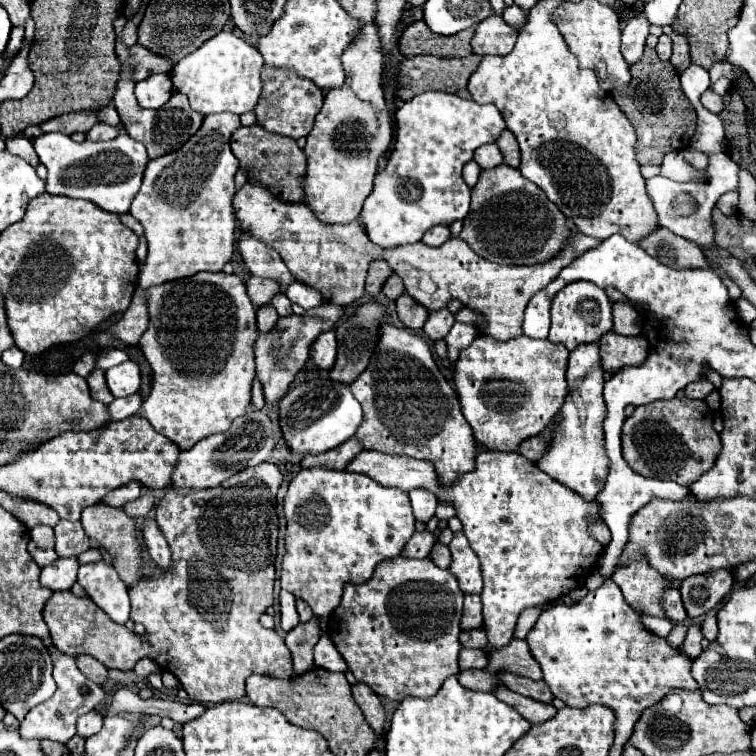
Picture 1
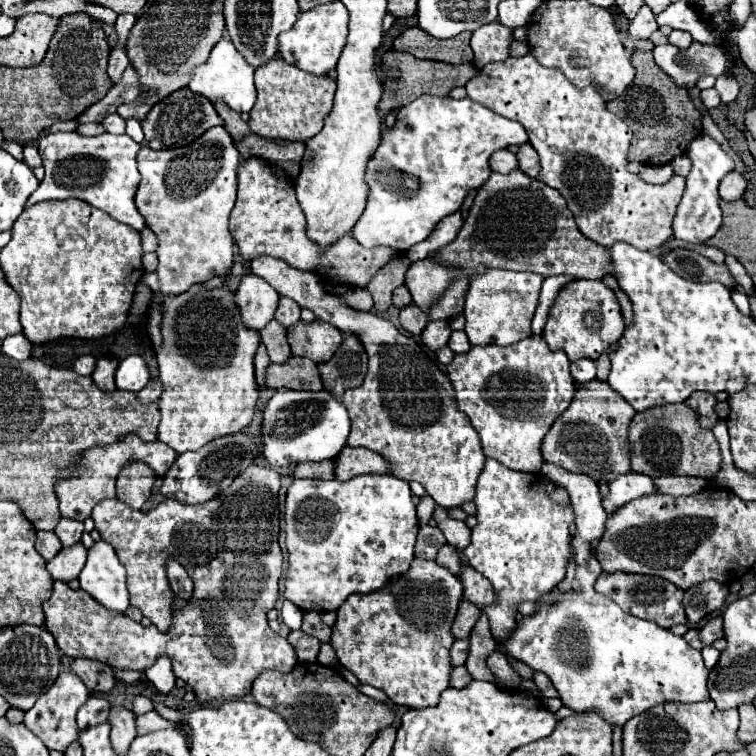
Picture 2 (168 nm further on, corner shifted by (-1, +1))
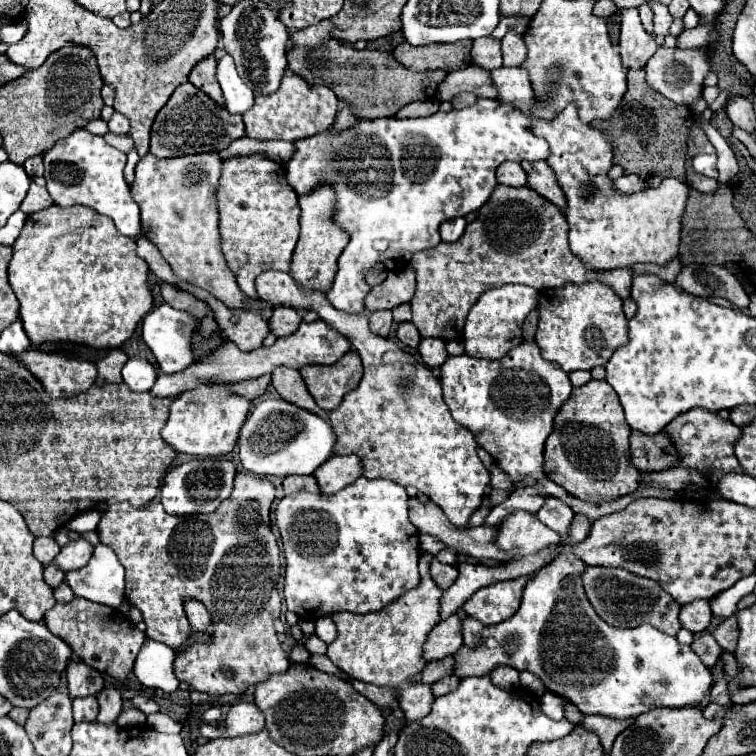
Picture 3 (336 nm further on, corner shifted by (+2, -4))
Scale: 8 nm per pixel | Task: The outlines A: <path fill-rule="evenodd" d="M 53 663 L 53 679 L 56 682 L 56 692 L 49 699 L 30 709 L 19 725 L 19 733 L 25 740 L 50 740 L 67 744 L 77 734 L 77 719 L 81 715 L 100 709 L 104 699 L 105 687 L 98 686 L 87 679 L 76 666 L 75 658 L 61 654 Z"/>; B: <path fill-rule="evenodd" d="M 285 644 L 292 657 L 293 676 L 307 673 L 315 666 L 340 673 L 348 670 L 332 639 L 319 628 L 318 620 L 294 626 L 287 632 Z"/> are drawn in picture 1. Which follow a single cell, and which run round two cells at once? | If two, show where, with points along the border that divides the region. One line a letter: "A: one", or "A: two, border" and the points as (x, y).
A: one
B: two, border (322, 632), (314, 645), (313, 663), (315, 665)

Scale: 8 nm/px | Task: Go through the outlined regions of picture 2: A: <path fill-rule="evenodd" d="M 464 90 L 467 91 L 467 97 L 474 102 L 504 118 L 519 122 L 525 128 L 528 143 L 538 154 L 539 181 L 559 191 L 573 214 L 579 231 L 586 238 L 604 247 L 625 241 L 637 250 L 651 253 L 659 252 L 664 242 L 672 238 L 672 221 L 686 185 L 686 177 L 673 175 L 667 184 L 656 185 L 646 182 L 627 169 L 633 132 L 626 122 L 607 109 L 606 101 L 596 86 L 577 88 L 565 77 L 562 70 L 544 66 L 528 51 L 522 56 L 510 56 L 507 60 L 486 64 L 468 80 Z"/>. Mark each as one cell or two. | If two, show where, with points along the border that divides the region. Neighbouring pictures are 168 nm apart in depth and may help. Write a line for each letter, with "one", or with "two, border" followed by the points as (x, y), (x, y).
A: one

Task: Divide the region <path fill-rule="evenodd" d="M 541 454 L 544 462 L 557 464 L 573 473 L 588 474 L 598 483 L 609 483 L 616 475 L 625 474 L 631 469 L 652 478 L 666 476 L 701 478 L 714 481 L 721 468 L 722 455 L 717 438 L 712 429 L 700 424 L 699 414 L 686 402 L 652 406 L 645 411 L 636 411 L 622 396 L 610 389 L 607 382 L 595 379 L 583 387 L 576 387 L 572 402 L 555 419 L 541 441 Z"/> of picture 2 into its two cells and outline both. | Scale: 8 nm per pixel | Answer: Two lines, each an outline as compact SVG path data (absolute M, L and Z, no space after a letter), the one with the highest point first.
M595 379L583 387L576 387L572 402L568 408L555 419L547 434L541 441L541 454L544 462L557 464L573 473L588 474L598 483L609 483L616 475L631 471L628 428L636 410L622 396L610 389L607 382Z
M686 402L652 406L645 411L636 411L628 428L631 446L631 469L652 478L666 476L701 478L714 481L721 468L722 455L712 429L700 424L699 414Z

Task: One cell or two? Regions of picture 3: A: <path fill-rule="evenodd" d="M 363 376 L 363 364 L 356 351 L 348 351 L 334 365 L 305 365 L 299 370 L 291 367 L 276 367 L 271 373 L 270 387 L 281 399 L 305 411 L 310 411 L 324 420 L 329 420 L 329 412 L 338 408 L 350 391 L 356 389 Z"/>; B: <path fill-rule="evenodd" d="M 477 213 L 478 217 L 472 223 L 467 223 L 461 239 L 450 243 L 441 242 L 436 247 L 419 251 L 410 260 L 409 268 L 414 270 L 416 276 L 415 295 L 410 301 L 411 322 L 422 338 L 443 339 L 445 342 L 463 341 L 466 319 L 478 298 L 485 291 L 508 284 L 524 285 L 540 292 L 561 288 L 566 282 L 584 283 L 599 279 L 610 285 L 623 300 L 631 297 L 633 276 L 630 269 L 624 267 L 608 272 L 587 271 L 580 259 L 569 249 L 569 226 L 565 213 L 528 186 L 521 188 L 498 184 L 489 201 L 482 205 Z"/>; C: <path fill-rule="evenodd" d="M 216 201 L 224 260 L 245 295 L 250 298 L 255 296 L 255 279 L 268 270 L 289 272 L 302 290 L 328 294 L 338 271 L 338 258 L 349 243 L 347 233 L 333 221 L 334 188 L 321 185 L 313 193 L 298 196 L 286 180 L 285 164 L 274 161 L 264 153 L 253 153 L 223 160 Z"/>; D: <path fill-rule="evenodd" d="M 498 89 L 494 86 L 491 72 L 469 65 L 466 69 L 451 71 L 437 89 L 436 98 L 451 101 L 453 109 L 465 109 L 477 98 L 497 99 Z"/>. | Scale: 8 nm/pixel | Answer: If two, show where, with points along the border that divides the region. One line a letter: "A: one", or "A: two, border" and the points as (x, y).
A: two, border (299, 370), (299, 375), (308, 393), (321, 408), (328, 412)
B: one
C: two, border (298, 196), (300, 230), (289, 262), (289, 271)
D: two, border (476, 98), (472, 93), (463, 91), (456, 94), (450, 100)

